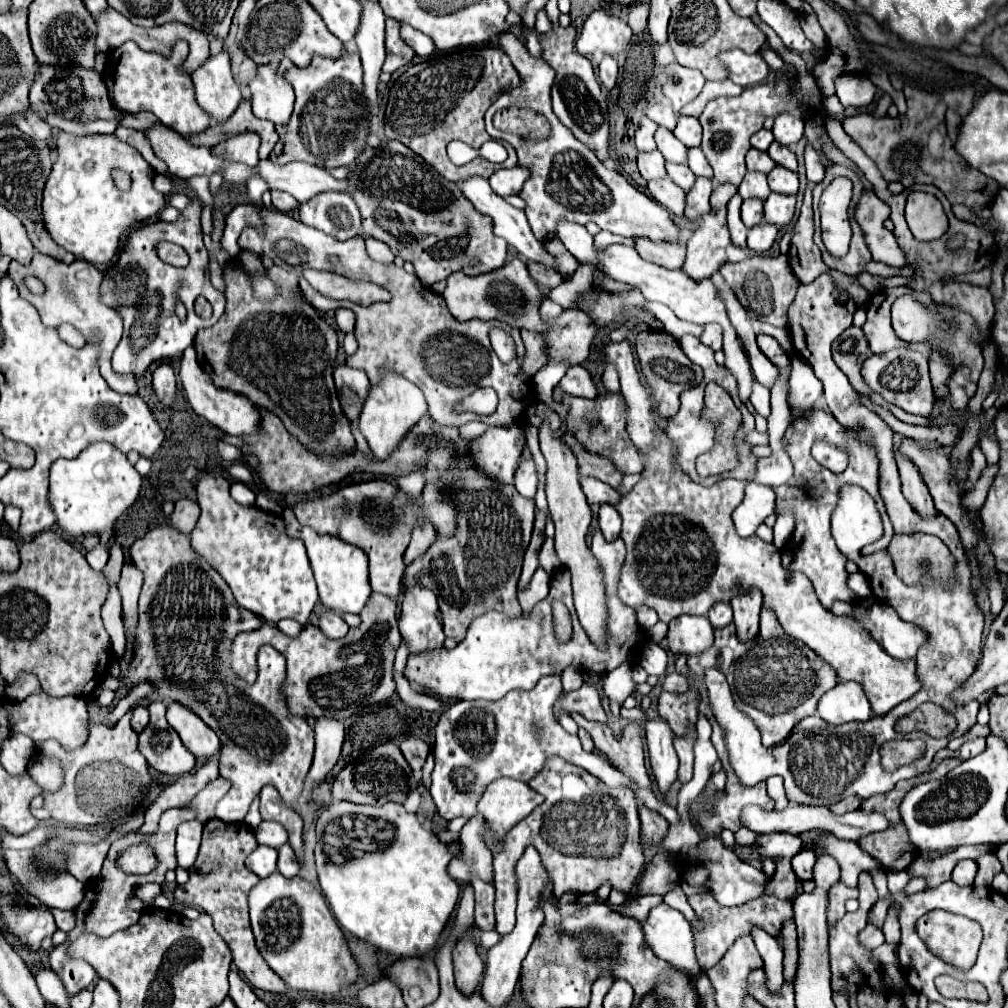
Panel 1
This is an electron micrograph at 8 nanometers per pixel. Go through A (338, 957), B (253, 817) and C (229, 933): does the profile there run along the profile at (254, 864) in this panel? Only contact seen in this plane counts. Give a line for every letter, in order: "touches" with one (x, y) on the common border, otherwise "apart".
A: touches (268, 875)
B: apart
C: touches (249, 868)

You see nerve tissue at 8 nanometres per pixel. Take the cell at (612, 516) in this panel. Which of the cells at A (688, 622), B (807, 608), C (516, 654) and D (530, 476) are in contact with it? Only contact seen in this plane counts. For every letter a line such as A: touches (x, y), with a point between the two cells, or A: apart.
A: apart
B: touches (620, 518)
C: touches (604, 536)
D: apart

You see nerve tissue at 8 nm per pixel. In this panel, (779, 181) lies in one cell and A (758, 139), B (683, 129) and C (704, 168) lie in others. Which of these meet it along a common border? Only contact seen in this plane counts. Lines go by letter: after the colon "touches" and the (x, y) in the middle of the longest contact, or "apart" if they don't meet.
A: apart
B: apart
C: apart

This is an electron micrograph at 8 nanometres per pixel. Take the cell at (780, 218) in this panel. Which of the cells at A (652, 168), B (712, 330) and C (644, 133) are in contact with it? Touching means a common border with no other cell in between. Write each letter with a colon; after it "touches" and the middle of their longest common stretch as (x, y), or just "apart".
A: apart
B: apart
C: apart

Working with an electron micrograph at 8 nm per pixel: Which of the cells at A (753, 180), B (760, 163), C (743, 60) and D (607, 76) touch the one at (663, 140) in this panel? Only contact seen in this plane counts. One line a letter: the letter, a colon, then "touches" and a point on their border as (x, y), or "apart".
A: apart
B: apart
C: apart
D: apart

